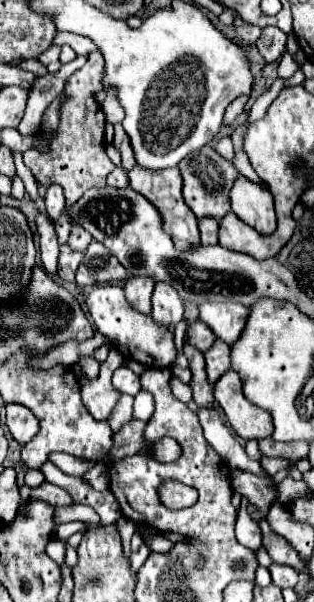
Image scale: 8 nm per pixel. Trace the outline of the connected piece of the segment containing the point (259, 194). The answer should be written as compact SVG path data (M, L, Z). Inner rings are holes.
M237 175L229 197L231 197L231 211L237 213L239 219L259 229L261 233L273 233L275 211L273 211L273 197L267 187L253 183L243 175Z

